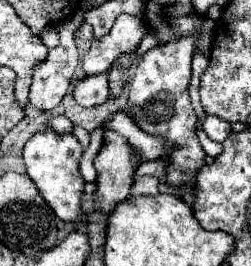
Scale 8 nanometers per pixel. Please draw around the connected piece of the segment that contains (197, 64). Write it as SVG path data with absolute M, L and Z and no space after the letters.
M194 52L194 60L192 60L192 82L190 82L190 100L192 100L192 106L194 106L194 110L196 110L196 114L198 114L200 120L204 120L204 116L206 116L206 112L204 112L204 108L200 104L200 94L198 94L200 76L204 74L206 66L208 66L208 54Z

